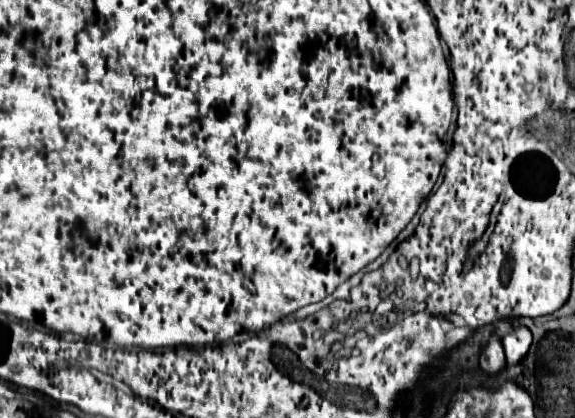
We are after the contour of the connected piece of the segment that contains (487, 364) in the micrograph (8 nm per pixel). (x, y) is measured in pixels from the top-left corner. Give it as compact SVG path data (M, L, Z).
M493 337L487 341L487 345L481 349L479 363L485 373L497 373L499 369L505 367L505 351L499 339Z

